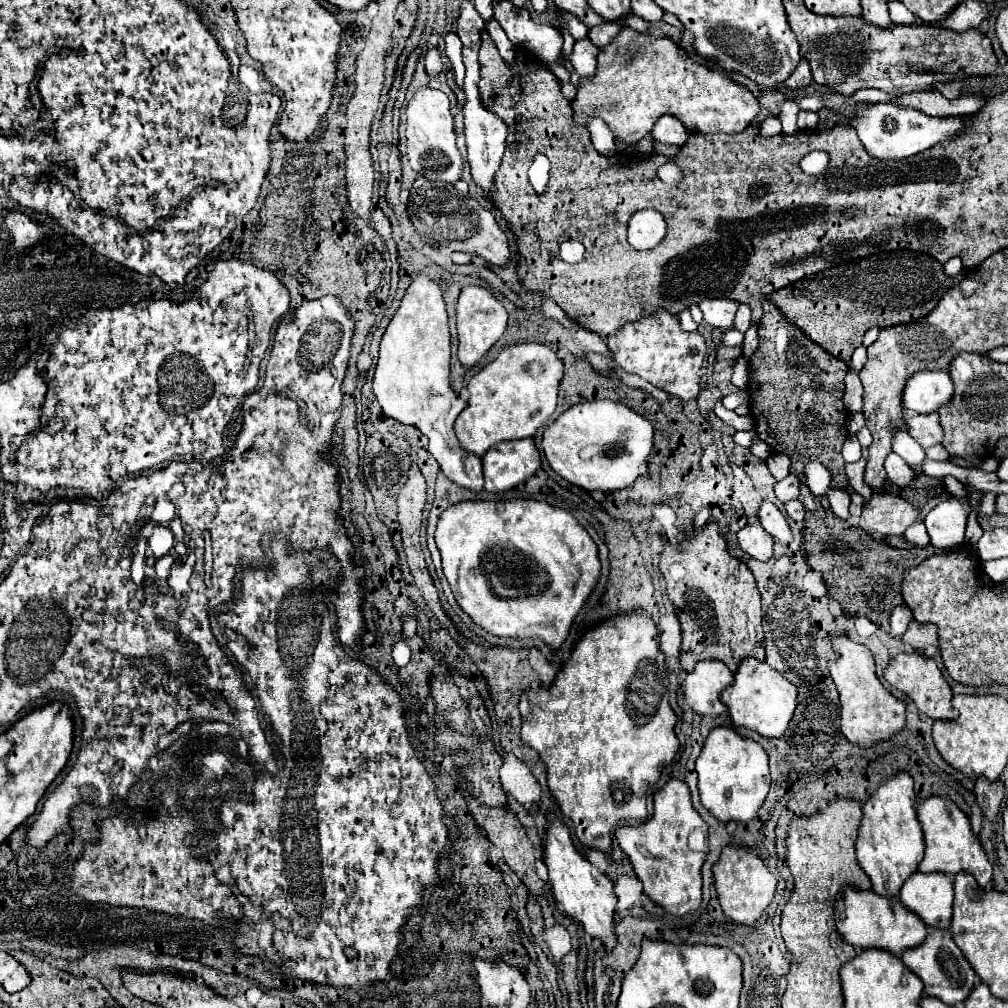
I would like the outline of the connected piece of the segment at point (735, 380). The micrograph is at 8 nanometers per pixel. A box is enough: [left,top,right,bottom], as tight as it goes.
[731,356,747,390]

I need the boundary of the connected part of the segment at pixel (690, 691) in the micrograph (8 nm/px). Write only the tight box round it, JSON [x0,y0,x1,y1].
[683,660,733,716]

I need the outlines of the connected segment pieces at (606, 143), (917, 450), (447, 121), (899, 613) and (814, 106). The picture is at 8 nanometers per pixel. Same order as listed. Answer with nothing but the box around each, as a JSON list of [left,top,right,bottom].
[[585,117,615,154],[893,422,925,476],[407,86,463,182],[889,606,913,636],[796,92,826,113]]

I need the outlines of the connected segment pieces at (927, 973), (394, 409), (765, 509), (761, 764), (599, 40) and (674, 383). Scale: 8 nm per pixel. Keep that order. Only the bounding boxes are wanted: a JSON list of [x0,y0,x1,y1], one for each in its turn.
[[901,928,977,1006],[373,276,483,492],[759,502,793,542],[695,728,771,824],[588,22,623,49],[607,310,707,402]]

